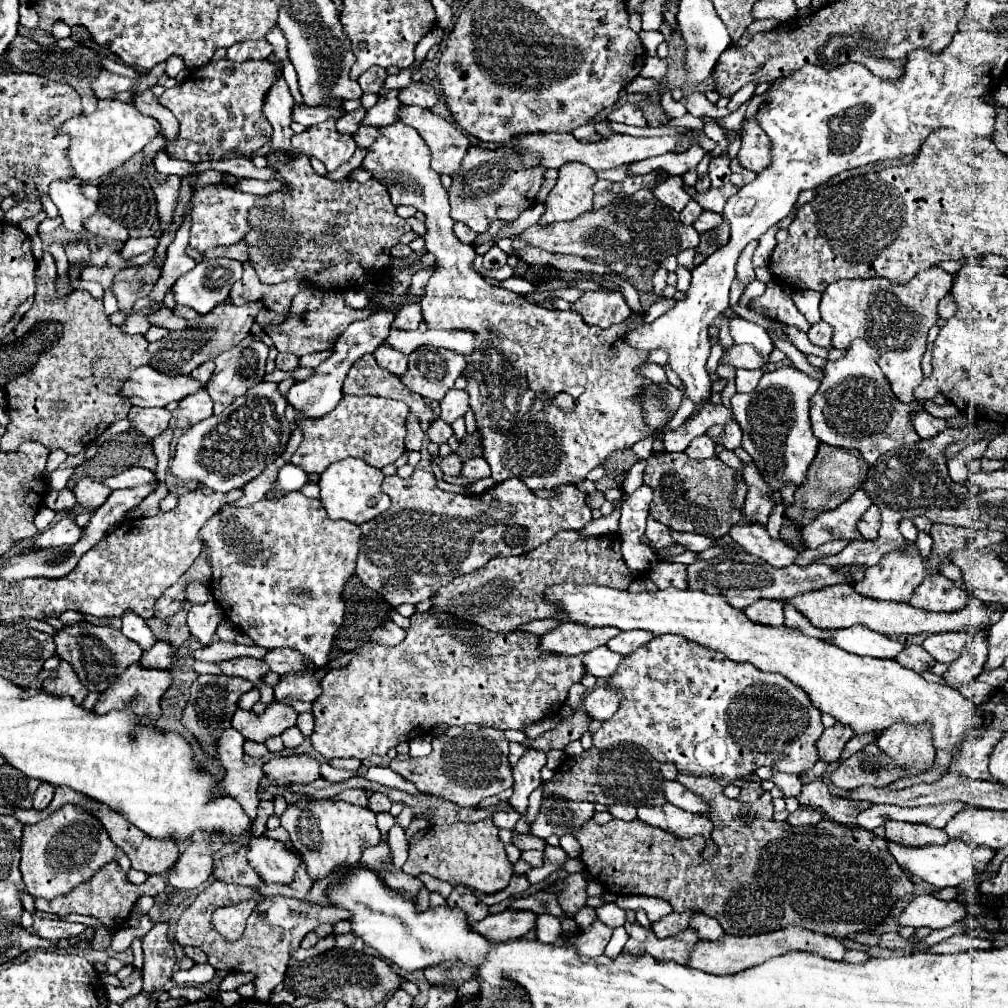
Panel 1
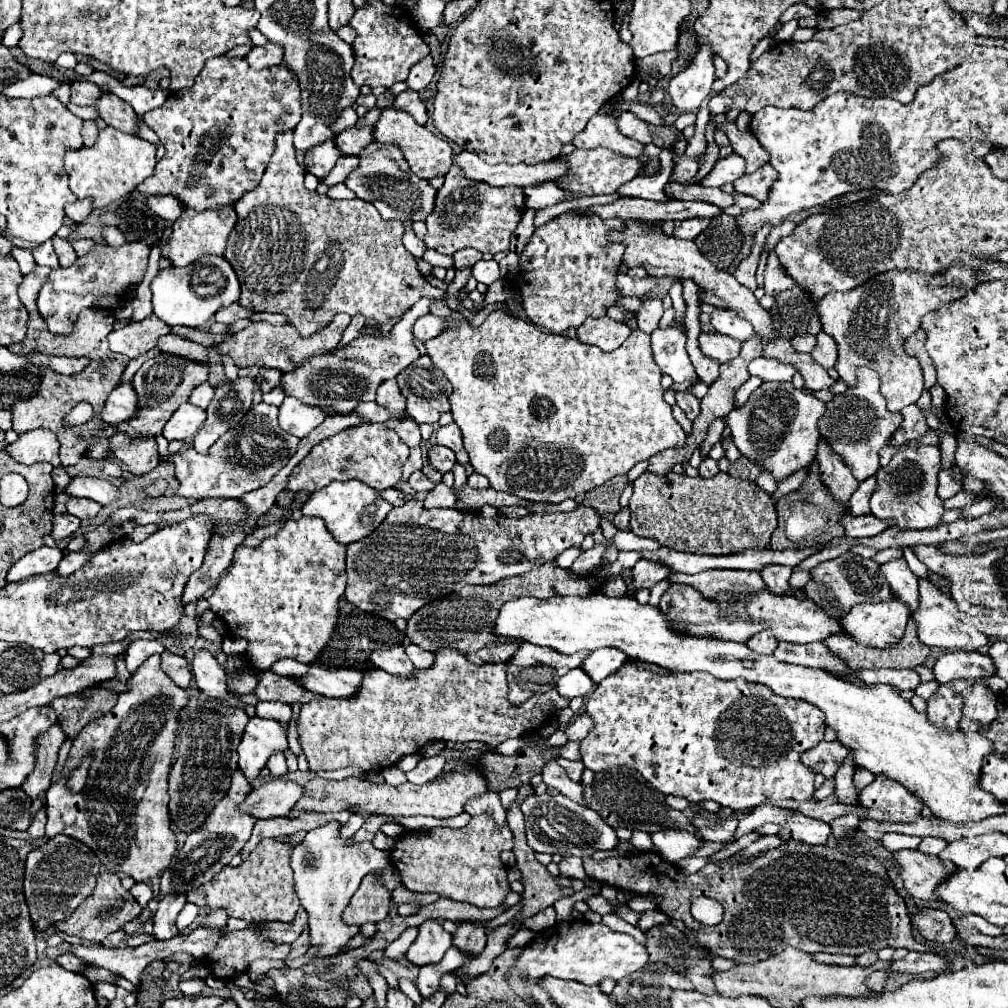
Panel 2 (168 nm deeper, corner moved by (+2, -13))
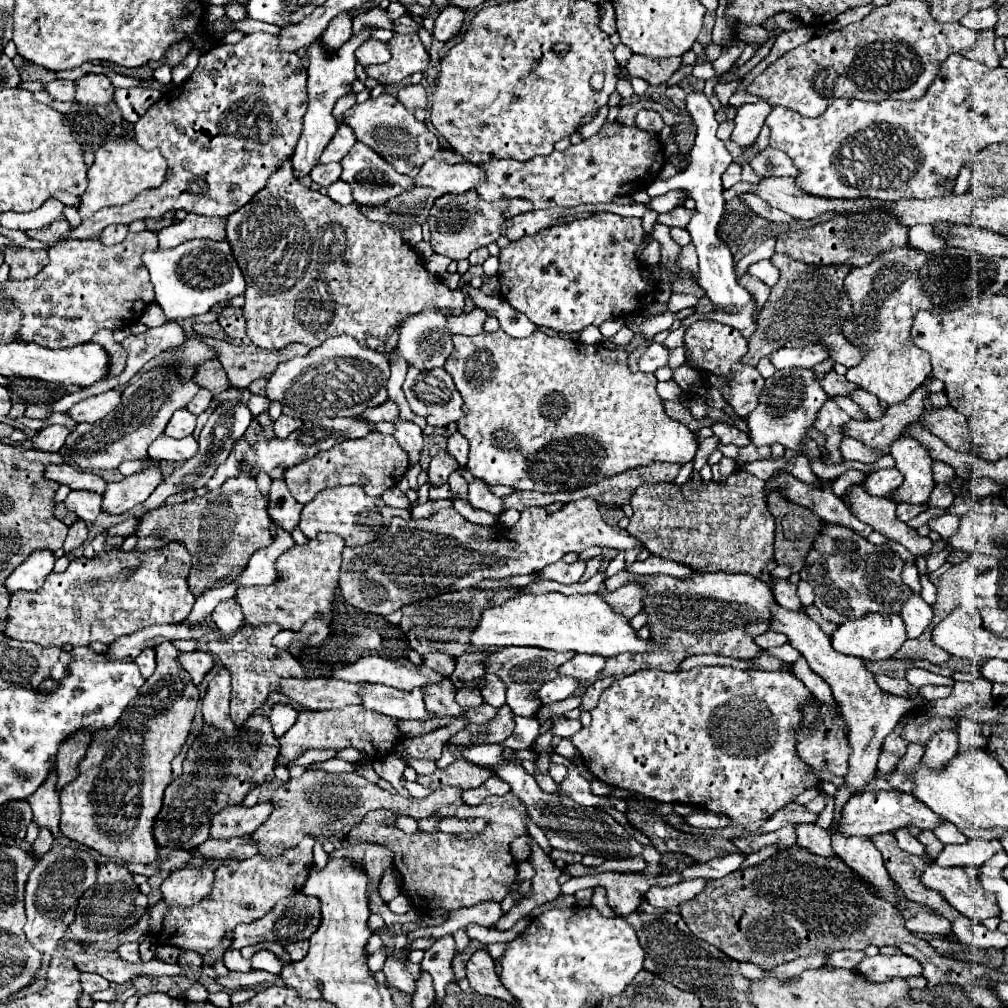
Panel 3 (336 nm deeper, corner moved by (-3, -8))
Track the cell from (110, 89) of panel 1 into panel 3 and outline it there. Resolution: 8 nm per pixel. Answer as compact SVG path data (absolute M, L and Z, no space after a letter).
M53 80L49 84L45 84L45 90L55 98L55 100L73 100L75 96L75 82L71 80Z

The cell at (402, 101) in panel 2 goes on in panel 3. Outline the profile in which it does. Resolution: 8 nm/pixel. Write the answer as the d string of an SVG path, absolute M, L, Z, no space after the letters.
M421 84L417 86L403 86L397 94L397 98L405 104L407 110L411 110L411 114L423 122L427 116L427 94L425 88Z

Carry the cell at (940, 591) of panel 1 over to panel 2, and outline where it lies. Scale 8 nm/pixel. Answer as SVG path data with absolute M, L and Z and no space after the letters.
M920 579L920 607L912 613L916 627L918 627L918 637L924 645L928 647L938 647L944 651L978 651L984 645L988 645L988 637L976 629L976 625L970 621L968 615L960 613L956 609L956 603L940 593L930 579Z

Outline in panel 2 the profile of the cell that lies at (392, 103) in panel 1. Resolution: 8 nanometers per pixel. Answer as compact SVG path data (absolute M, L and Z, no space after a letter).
M374 107L364 117L360 117L356 125L352 125L350 129L336 135L334 143L344 157L346 155L358 155L368 143L372 143L372 129L374 129L378 115L380 115L380 109Z

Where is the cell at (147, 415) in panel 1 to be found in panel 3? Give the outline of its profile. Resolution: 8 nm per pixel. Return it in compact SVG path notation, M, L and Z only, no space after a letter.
M145 458L143 462L147 464L145 470L107 486L107 492L103 494L103 510L111 514L123 514L133 506L145 502L151 496L151 492L163 482L159 462L151 458Z

